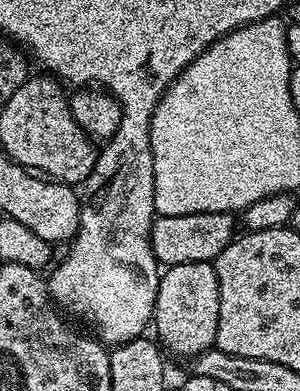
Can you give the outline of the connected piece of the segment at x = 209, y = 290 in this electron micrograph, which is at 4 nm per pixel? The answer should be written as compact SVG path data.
M213 262L178 263L167 266L161 272L154 329L155 325L155 336L169 354L172 352L180 357L195 359L215 346L218 331L218 275Z

